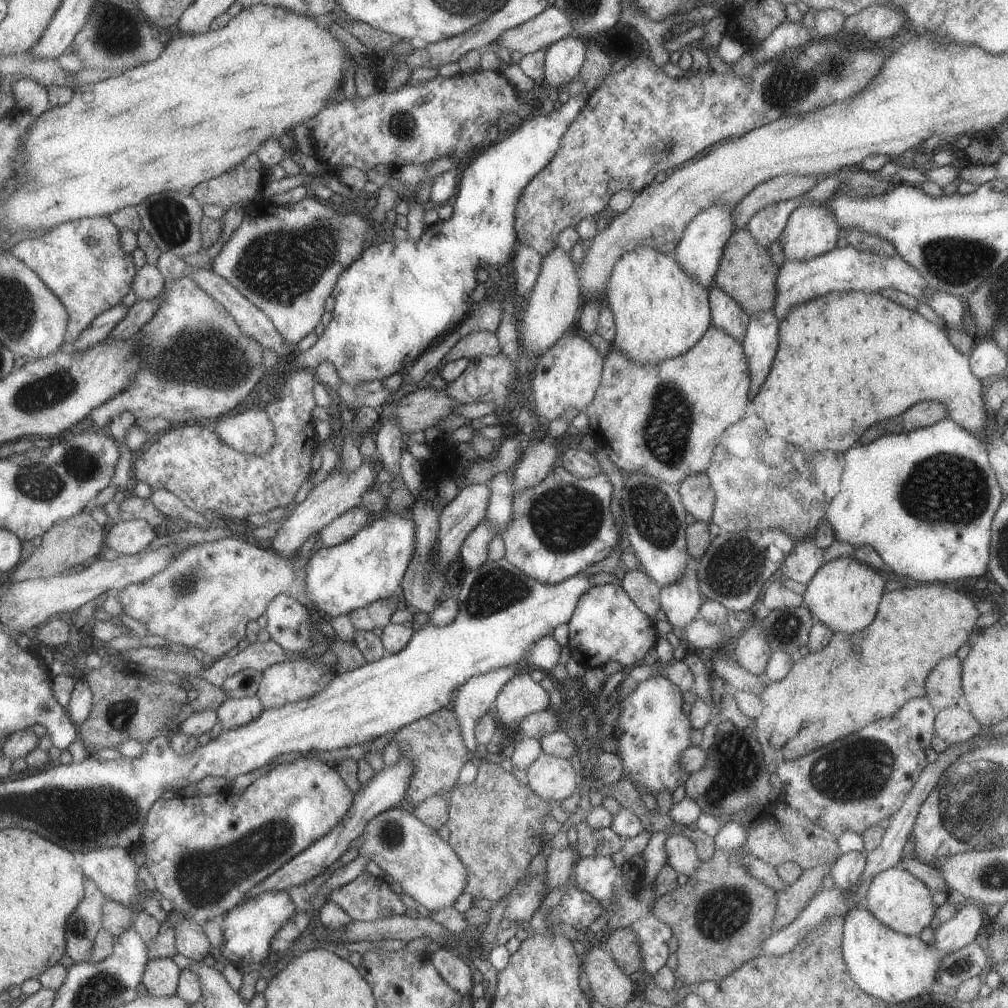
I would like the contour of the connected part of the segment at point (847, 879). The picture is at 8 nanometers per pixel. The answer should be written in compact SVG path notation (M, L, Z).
M843 853L830 866L830 877L833 880L834 887L841 892L853 890L859 884L861 872L865 867L866 853Z

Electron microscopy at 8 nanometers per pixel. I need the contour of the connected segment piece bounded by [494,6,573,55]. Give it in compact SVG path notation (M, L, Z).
M548 6L528 22L499 34L494 43L509 53L516 51L525 55L541 48L548 48L572 32L569 18L564 16L561 10Z

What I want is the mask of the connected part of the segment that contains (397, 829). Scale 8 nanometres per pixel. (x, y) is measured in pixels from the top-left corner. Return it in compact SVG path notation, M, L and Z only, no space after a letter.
M403 804L378 813L365 824L361 836L363 842L357 850L358 856L367 858L367 862L373 861L377 864L385 875L390 876L393 882L399 884L404 894L426 909L452 908L457 897L462 894L465 887L465 868L448 842L439 838L437 831L431 830L429 826L422 824L421 820L417 820L410 807Z

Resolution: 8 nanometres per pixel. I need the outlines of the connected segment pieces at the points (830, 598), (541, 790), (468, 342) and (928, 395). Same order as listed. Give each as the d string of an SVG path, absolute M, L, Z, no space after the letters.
M841 556L825 562L812 580L805 585L802 598L804 606L813 616L814 621L825 624L832 631L851 634L860 632L875 618L881 596L884 594L886 578L875 568L861 564L853 556Z
M546 753L529 764L526 769L526 785L542 800L557 805L577 789L575 772L571 762Z
M469 332L449 350L443 362L453 362L462 357L471 359L478 355L492 357L499 352L500 347L494 332Z
M879 291L871 293L855 292L833 292L820 295L817 299L807 300L802 304L797 304L793 308L789 308L789 312L785 314L785 318L778 322L778 346L773 363L771 364L769 374L765 378L765 382L761 382L757 394L753 394L753 398L749 403L750 410L755 412L761 422L765 424L767 433L771 436L781 438L793 446L797 446L800 450L807 453L816 452L817 450L833 450L833 452L845 452L851 444L857 444L855 440L860 438L865 430L880 422L881 420L891 419L898 416L913 404L921 401L936 401L947 408L948 418L974 434L977 438L983 438L985 428L992 426L990 414L985 410L984 400L982 399L984 382L973 376L970 370L968 355L958 352L949 343L947 336L948 329L944 329L936 323L925 320L916 311L907 310L887 298L883 298Z

